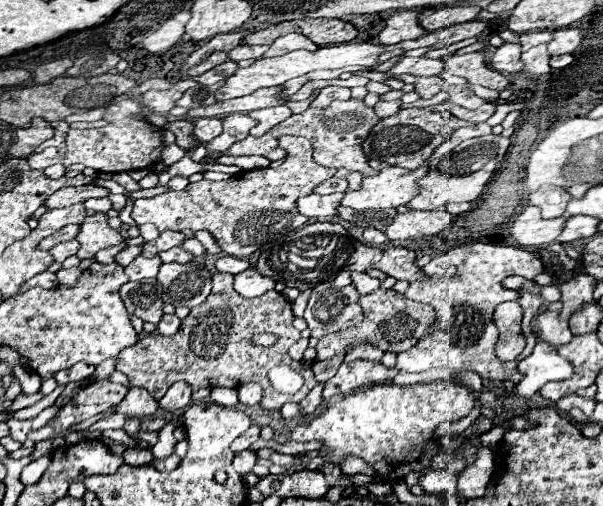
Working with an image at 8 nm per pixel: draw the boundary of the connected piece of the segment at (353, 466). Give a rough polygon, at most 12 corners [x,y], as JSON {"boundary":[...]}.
{"boundary":[[346,457],[338,465],[347,475],[374,475],[374,469],[363,459]]}

